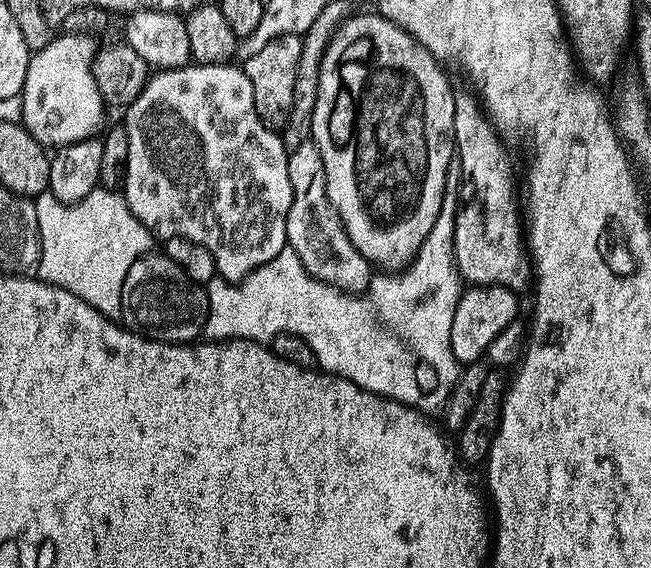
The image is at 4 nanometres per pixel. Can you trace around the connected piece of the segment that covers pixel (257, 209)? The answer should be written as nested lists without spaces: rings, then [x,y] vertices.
[[[189,62],[183,68],[165,68],[149,75],[148,84],[142,90],[142,94],[138,94],[135,102],[127,105],[123,113],[125,116],[122,126],[130,138],[130,158],[124,175],[122,195],[132,213],[157,237],[181,236],[190,238],[190,242],[206,246],[206,250],[210,250],[214,258],[217,273],[225,280],[239,282],[254,270],[258,270],[258,266],[266,266],[266,262],[270,262],[286,247],[288,242],[286,220],[292,205],[292,183],[288,169],[289,149],[284,147],[281,133],[266,127],[258,118],[258,110],[254,106],[254,86],[250,86],[250,78],[246,78],[243,67],[236,65],[235,68],[234,65],[232,62],[226,64]]]

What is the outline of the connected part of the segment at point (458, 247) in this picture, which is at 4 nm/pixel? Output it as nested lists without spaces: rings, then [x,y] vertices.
[[[457,91],[452,97],[458,168],[460,164],[460,205],[454,226],[456,268],[461,281],[469,285],[500,284],[511,292],[523,294],[533,283],[534,269],[522,235],[522,208],[517,197],[516,200],[512,197],[512,187],[516,184],[512,160],[479,99],[469,92]]]

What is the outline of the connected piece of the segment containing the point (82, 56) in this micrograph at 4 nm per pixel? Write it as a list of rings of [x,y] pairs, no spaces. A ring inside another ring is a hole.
[[[92,34],[59,35],[53,35],[40,46],[45,48],[32,52],[22,93],[22,123],[30,135],[45,146],[63,146],[90,140],[105,127],[106,105],[92,73],[92,63],[96,61],[98,51],[97,37]]]

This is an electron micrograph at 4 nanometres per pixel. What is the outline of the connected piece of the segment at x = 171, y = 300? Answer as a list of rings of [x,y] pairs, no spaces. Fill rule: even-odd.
[[[149,254],[140,256],[138,262],[130,266],[130,274],[126,274],[126,282],[122,286],[120,311],[123,323],[141,336],[147,336],[150,340],[163,340],[169,344],[186,344],[195,341],[204,331],[204,323],[208,317],[208,294],[205,285],[195,284],[186,270],[178,266],[178,262],[163,254]]]

